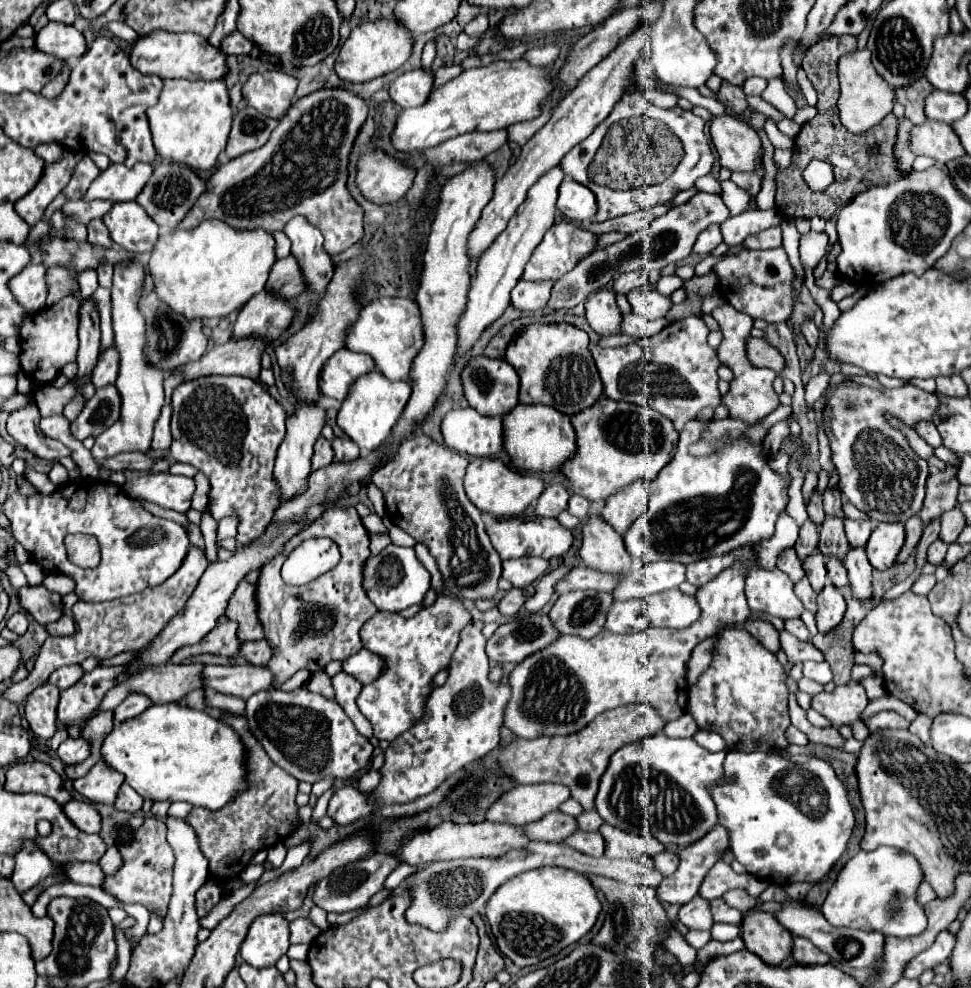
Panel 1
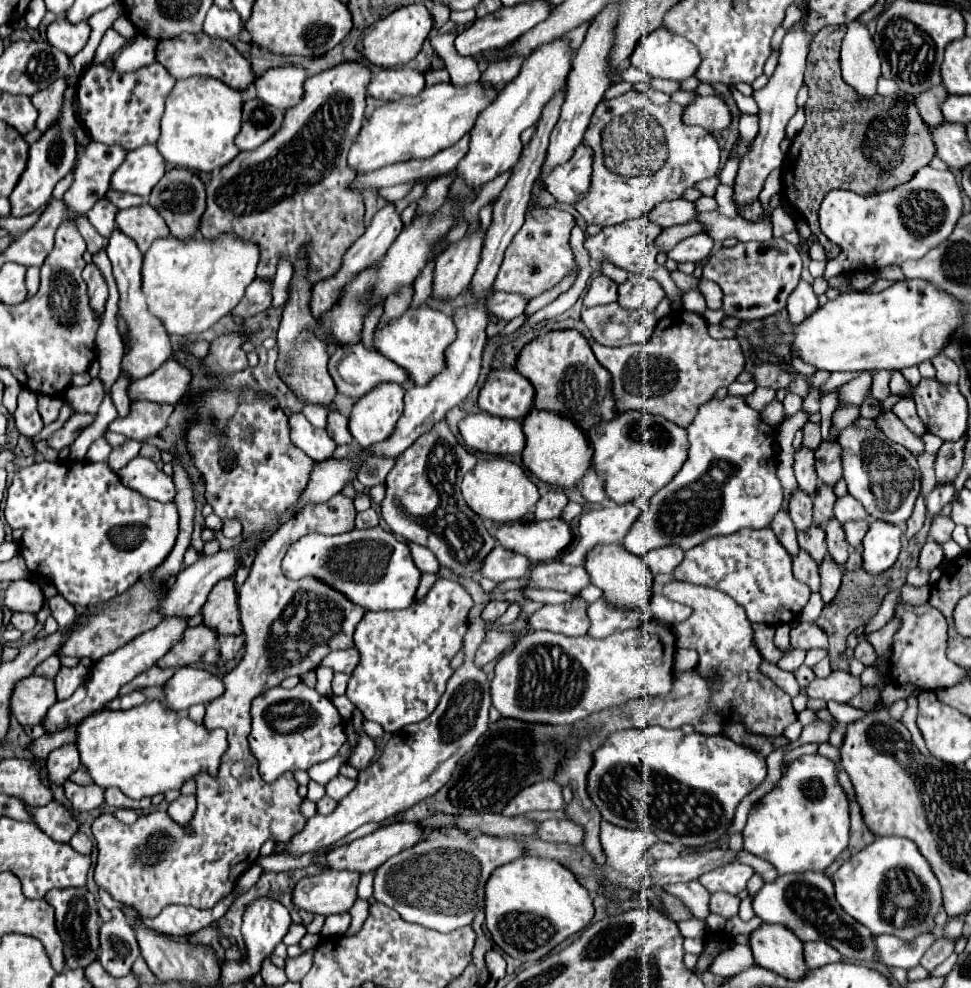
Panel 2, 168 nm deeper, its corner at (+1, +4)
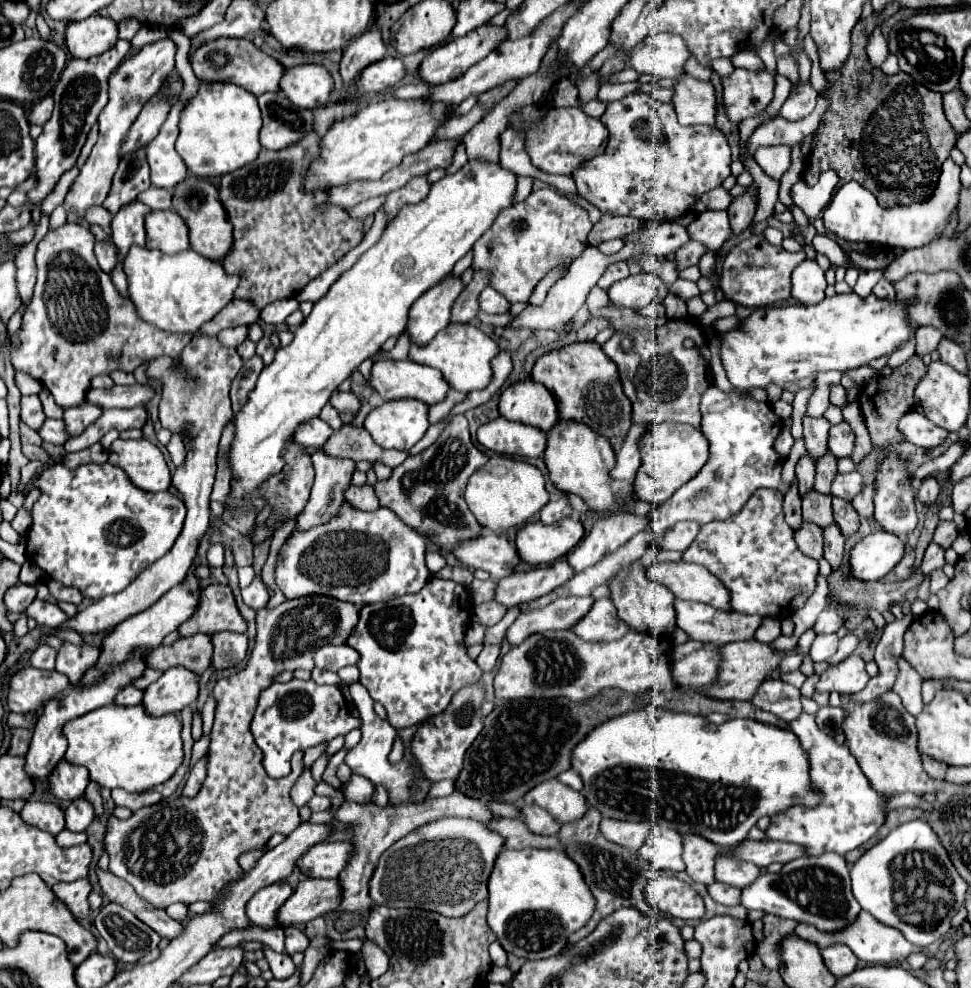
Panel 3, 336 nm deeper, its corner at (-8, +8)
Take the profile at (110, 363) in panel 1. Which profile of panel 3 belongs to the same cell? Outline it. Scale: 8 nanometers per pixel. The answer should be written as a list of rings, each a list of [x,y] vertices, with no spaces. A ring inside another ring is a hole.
[[[83,402],[81,406],[73,406],[73,408],[65,410],[63,412],[63,422],[65,422],[67,436],[69,438],[79,436],[89,424],[93,424],[101,416],[101,412],[103,412],[103,408],[87,404],[87,402]]]

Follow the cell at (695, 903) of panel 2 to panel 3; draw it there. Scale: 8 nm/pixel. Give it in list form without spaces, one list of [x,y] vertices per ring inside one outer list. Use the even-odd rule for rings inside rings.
[[[681,836],[683,838],[683,862],[685,872],[705,886],[709,886],[713,878],[713,864],[719,848],[715,844],[709,844],[709,840],[701,840],[701,836]]]

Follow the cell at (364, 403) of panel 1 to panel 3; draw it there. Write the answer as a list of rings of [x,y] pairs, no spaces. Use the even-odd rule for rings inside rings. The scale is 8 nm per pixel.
[[[393,400],[369,412],[365,430],[385,450],[409,450],[427,432],[429,406],[417,400]]]

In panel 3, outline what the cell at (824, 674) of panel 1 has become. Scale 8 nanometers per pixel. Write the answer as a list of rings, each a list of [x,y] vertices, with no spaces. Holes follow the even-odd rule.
[[[819,634],[813,644],[811,644],[811,652],[809,652],[809,658],[813,662],[821,662],[821,660],[827,660],[831,658],[835,652],[837,652],[837,634]]]

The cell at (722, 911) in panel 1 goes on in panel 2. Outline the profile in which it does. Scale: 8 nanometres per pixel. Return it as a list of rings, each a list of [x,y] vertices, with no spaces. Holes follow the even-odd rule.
[[[716,892],[710,896],[710,912],[718,914],[722,918],[732,918],[738,914],[738,906],[740,906],[740,898],[726,894],[726,892]]]

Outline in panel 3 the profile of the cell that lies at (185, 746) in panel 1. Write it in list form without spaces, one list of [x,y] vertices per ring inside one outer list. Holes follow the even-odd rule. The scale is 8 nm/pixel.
[[[109,704],[69,720],[63,728],[69,742],[65,760],[85,766],[89,778],[101,788],[123,788],[127,792],[143,792],[169,780],[183,762],[181,720],[175,714],[149,716],[143,706]]]

